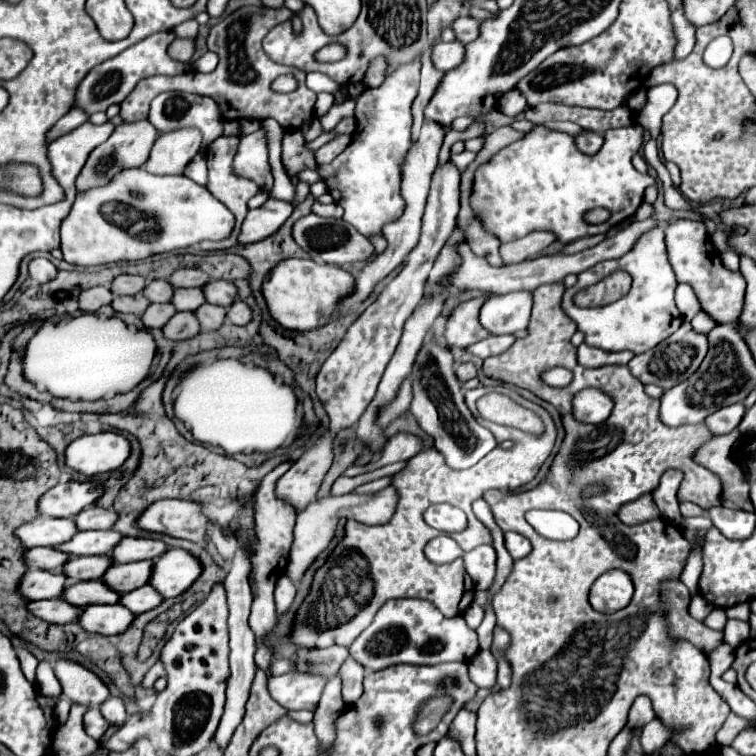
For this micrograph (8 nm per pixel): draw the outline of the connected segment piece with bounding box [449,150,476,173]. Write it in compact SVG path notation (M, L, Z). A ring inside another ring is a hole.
M467 150L459 154L451 153L451 157L449 157L449 163L453 163L453 165L459 169L459 173L463 173L463 171L467 169L467 165L469 165L469 163L471 163L475 157L475 153Z

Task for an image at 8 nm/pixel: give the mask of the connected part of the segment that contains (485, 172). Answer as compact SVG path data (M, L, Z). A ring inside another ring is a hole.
M535 125L529 133L525 133L523 139L501 149L489 163L477 169L473 187L473 211L485 223L485 229L491 229L501 239L501 243L521 239L533 231L551 231L565 245L587 235L605 233L611 227L619 225L623 219L631 217L641 205L645 189L655 183L649 173L645 175L639 173L631 163L633 155L641 149L641 143L643 143L641 125L609 129L601 151L595 155L585 155L575 147L573 135L553 131L543 125ZM595 207L611 209L611 217L599 225L587 223L585 213Z

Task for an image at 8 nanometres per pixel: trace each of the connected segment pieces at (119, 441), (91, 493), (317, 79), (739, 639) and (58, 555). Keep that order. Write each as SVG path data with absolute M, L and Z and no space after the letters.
M103 431L97 435L83 435L67 447L67 465L83 475L99 475L113 471L129 457L131 443L125 435Z
M101 481L59 483L41 497L39 511L43 517L75 517L85 507L95 505L103 493L105 485Z
M313 71L313 73L307 73L307 87L311 91L315 91L315 93L321 93L321 91L335 93L339 85L333 79L329 79L329 75L319 73L319 71Z
M727 619L723 627L723 643L731 647L739 647L747 639L749 639L749 623L739 619Z
M33 547L25 553L25 561L29 567L45 567L49 571L61 571L69 561L69 555L55 547Z

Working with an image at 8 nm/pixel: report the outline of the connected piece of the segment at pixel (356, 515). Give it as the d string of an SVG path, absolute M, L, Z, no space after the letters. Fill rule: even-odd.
M385 487L377 493L347 493L341 497L323 497L323 499L315 499L313 503L309 503L303 511L297 513L297 525L295 525L295 541L291 547L291 555L289 555L289 565L287 565L287 575L289 579L297 585L301 581L301 577L305 575L305 571L315 563L315 559L329 547L329 543L335 537L335 529L337 529L337 519L347 517L347 519L355 519L361 521L365 525L379 525L379 523L387 523L395 509L397 509L397 489L395 487Z

